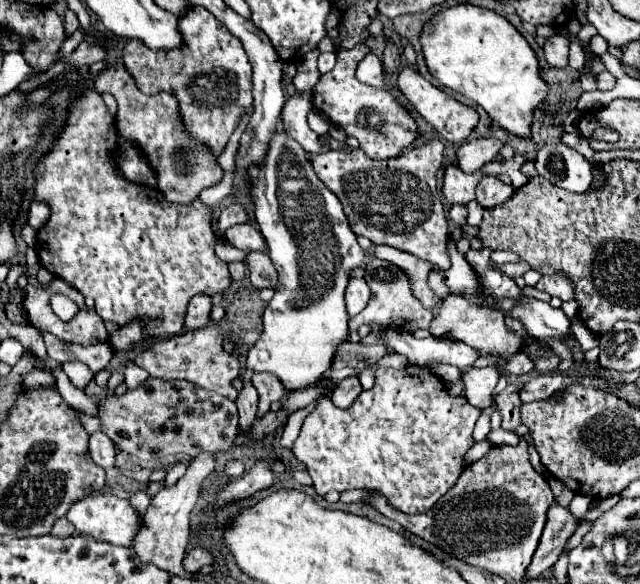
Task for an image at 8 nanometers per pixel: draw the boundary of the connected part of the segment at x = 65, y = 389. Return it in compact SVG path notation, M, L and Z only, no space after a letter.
M52 370L52 376L56 378L56 386L58 392L62 394L62 398L72 406L78 408L80 412L88 414L88 416L96 416L98 418L98 410L96 410L96 402L92 398L88 398L82 390L78 390L76 386L72 386L70 378L66 374L62 374L62 370Z

